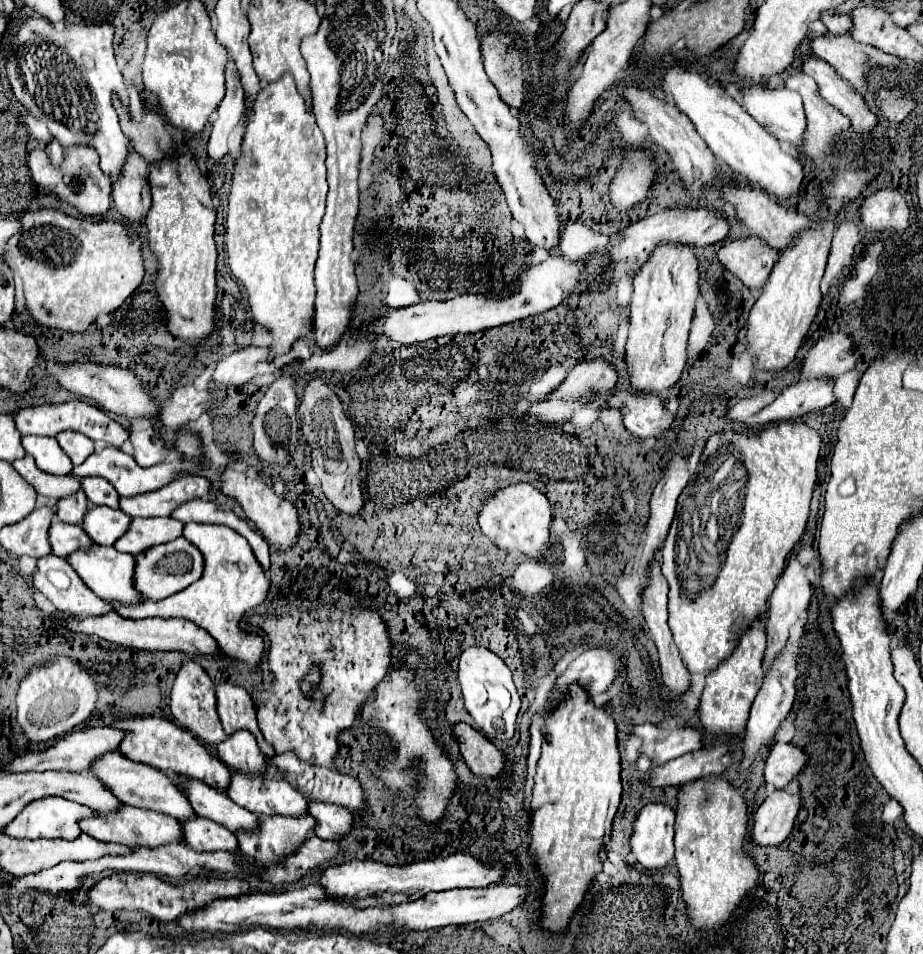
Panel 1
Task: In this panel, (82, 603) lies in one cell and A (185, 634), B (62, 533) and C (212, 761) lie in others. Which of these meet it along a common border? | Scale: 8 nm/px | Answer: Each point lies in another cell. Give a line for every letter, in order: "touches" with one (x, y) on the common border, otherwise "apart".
A: touches (87, 615)
B: touches (57, 555)
C: apart

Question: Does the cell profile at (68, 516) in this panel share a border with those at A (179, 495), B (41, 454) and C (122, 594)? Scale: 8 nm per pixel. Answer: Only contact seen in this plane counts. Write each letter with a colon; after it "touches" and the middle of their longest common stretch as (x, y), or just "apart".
A: apart
B: apart
C: apart

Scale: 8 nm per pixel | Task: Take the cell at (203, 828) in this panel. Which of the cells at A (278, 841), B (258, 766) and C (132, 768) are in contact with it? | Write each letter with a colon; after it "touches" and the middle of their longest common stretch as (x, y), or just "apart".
A: touches (236, 840)
B: apart
C: touches (188, 818)

